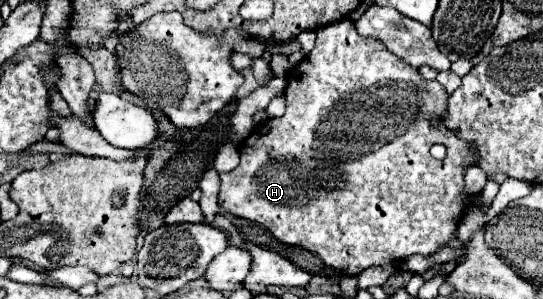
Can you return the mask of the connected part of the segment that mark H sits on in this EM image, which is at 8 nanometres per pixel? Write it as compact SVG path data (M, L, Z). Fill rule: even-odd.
M350 20L334 22L316 32L316 46L312 52L306 54L306 58L292 68L288 76L288 86L286 86L286 114L280 118L270 118L254 128L254 132L248 136L240 150L240 164L230 170L220 174L222 186L218 194L218 204L226 210L232 212L234 216L248 218L252 222L258 222L266 230L272 232L272 236L284 244L290 246L300 246L316 256L320 260L334 268L340 270L348 276L358 276L362 270L370 266L400 266L408 256L420 254L420 256L434 256L440 252L444 246L450 246L454 240L454 234L458 230L458 222L464 216L466 208L466 190L464 190L464 172L468 166L476 166L478 152L474 144L468 144L466 140L460 140L456 130L450 130L444 124L444 114L448 106L448 92L438 80L424 80L416 68L410 64L404 64L398 56L388 52L380 40L374 38L364 38L356 32L354 24ZM432 144L444 144L446 146L446 158L436 160L430 154Z

